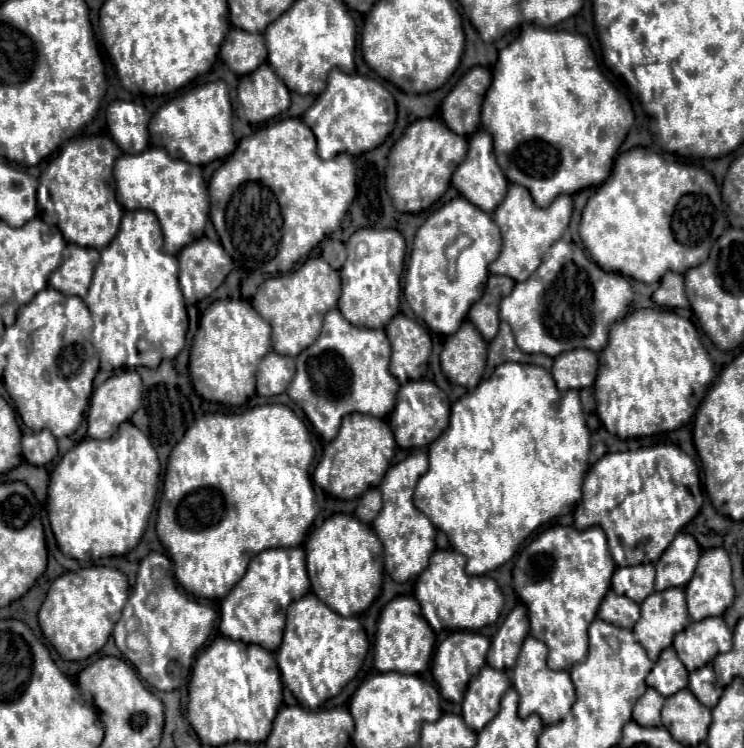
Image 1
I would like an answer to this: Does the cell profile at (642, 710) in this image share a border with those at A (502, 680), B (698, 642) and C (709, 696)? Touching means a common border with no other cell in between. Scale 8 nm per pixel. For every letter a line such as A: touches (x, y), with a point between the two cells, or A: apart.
A: apart
B: apart
C: apart

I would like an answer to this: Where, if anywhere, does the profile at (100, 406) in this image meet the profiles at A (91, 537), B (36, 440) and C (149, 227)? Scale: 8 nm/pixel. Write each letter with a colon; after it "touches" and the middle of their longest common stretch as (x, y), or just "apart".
A: touches (111, 436)
B: apart
C: touches (122, 370)

